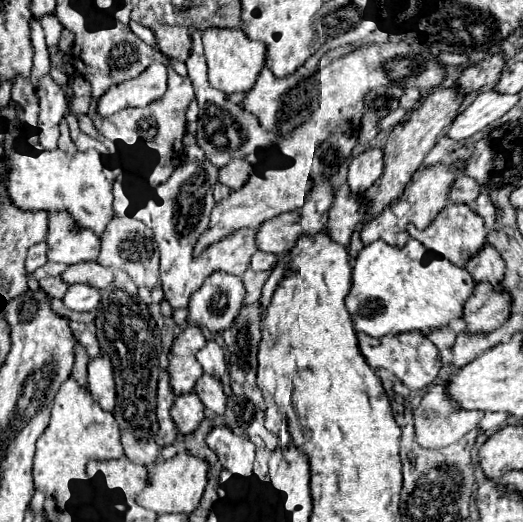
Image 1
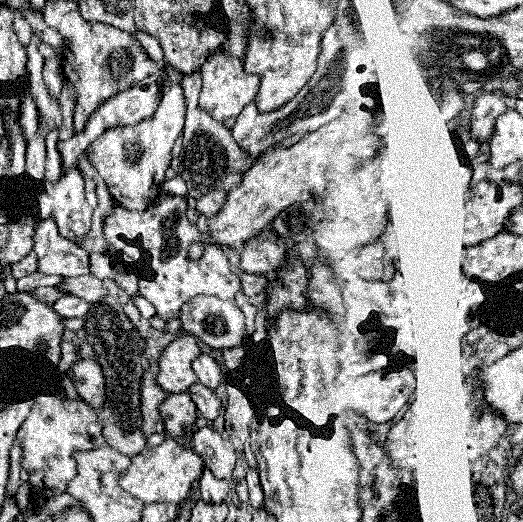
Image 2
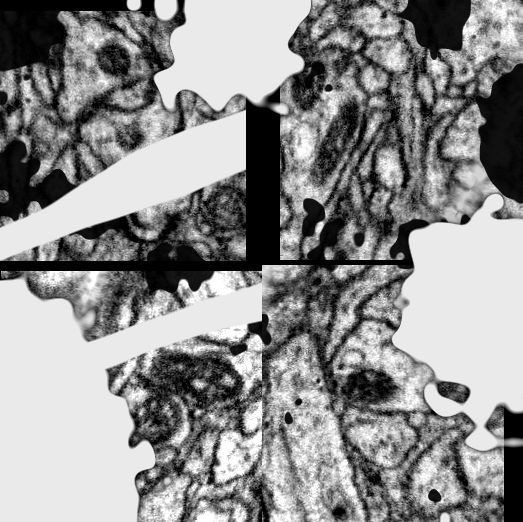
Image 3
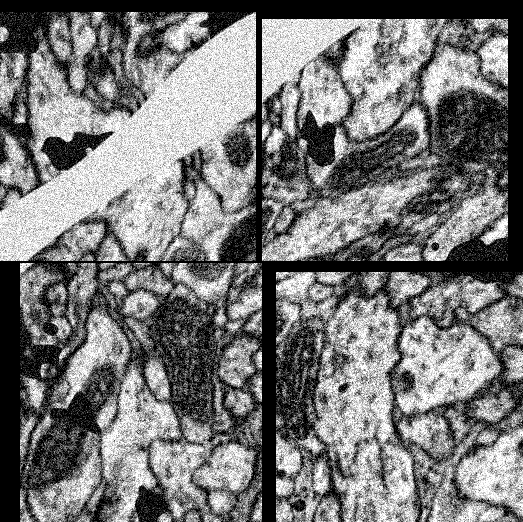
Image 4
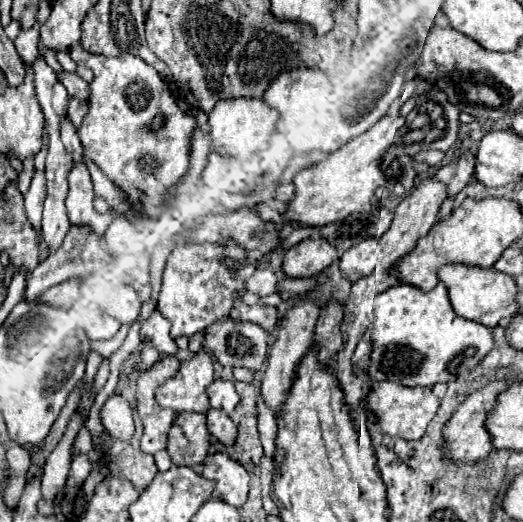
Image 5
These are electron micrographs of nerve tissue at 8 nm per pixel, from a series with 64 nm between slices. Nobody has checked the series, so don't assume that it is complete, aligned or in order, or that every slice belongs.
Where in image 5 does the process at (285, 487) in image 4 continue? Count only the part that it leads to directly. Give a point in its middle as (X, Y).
(215, 517)

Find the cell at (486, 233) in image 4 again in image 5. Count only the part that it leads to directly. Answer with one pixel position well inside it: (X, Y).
(502, 158)

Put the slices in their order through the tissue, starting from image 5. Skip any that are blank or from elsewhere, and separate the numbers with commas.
5, 3, 2, 1, 4

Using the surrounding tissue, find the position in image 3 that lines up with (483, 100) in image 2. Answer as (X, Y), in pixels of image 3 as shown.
(204, 424)

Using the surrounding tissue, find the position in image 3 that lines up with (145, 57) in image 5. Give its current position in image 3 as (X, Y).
(124, 25)

